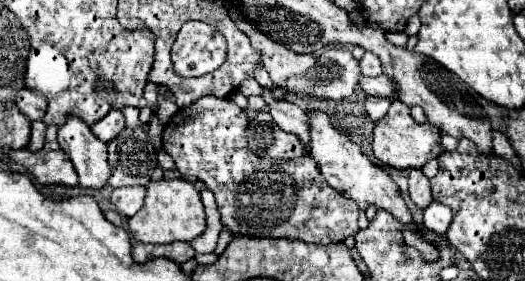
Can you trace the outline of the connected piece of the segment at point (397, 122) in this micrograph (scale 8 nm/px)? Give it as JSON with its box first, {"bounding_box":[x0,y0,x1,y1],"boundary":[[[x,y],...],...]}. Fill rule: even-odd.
{"bounding_box":[371,98,443,168],"boundary":[[[395,98],[389,106],[387,116],[377,122],[377,126],[373,130],[371,146],[373,146],[373,154],[383,164],[389,164],[393,168],[421,168],[427,160],[437,158],[443,152],[439,140],[441,140],[441,134],[435,126],[431,126],[427,122],[425,124],[415,122],[409,114],[409,106]]]}

